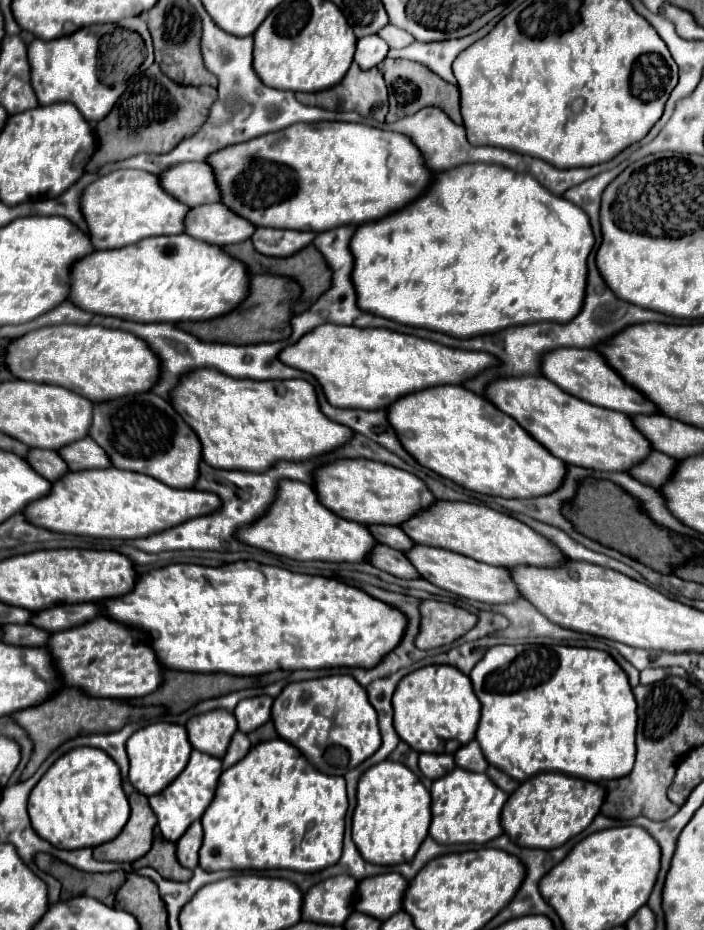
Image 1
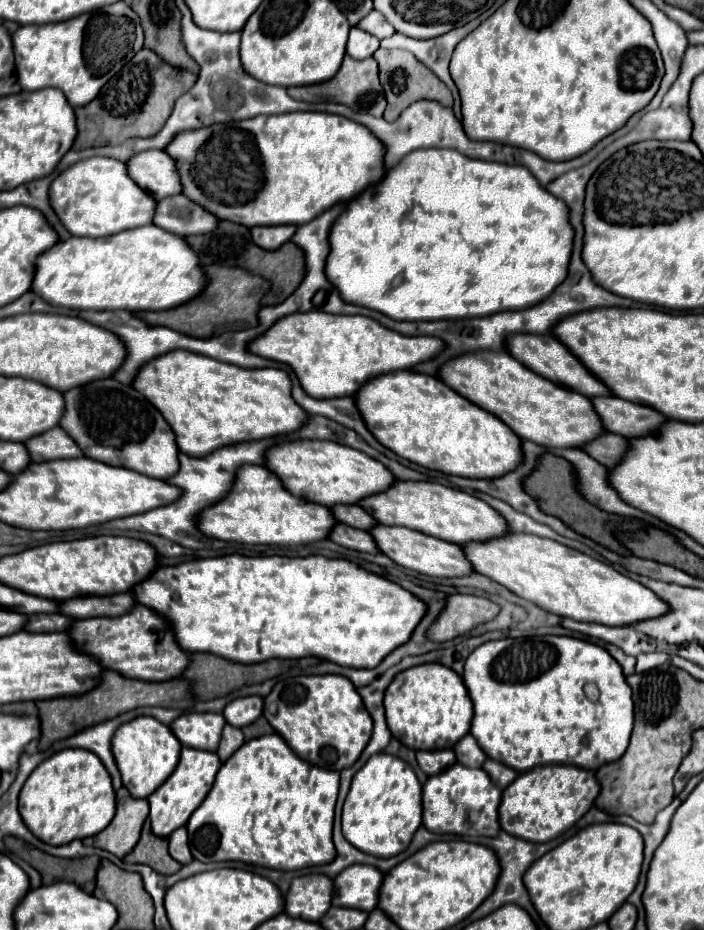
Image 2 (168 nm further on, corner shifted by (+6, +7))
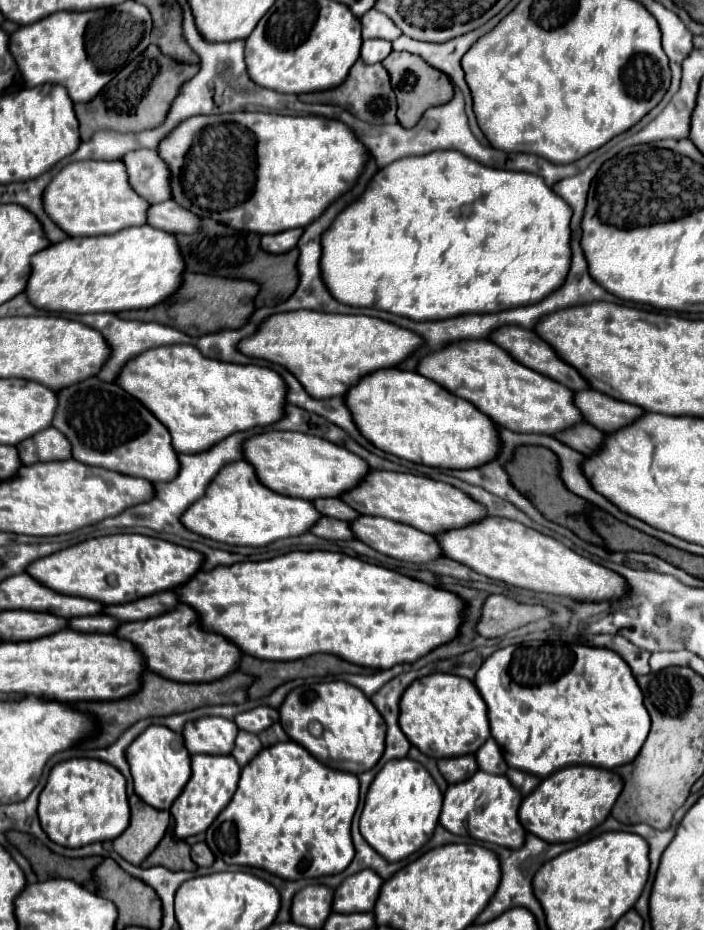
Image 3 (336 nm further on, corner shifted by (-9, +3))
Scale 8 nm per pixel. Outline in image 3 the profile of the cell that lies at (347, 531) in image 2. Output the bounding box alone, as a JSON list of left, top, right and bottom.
[311,517,355,541]

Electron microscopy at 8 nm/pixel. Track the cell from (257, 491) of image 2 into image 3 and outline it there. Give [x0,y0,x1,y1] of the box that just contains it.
[183,461,323,547]

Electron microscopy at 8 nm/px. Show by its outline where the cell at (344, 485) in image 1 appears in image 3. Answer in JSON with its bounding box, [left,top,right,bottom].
[247,431,371,501]

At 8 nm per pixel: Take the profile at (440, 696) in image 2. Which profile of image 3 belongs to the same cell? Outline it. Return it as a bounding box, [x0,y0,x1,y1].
[399,673,489,759]

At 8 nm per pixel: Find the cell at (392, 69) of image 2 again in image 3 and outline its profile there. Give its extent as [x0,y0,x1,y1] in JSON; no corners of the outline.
[383,51,455,127]

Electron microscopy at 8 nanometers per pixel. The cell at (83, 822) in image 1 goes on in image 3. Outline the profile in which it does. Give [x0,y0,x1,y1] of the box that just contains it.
[39,759,129,847]

